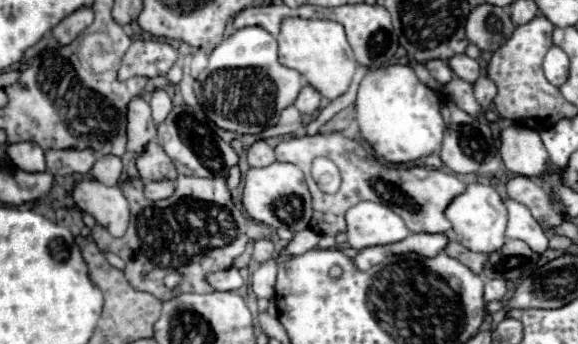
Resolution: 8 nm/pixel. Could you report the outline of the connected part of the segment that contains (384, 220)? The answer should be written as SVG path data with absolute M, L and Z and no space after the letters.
M361 201L347 211L345 219L347 243L357 251L377 245L399 243L409 235L403 219L381 203Z

